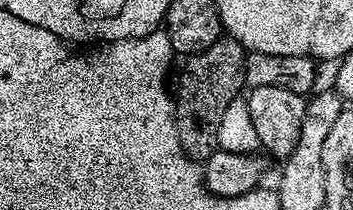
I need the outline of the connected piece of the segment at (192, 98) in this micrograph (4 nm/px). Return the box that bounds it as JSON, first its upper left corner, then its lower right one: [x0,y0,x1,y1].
[174,36,246,160]

